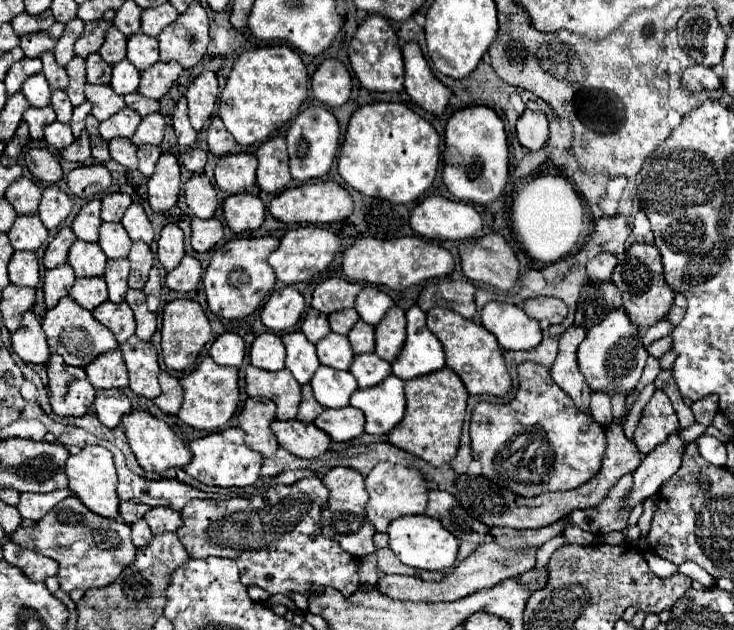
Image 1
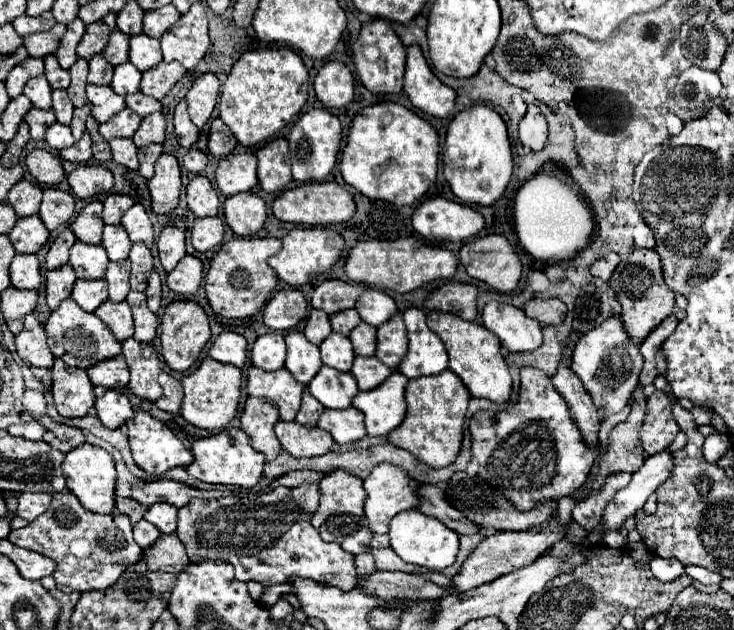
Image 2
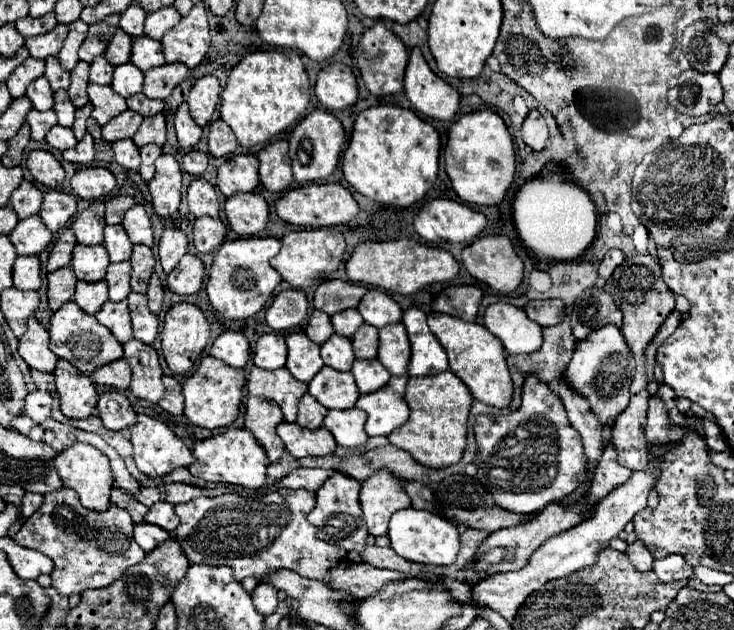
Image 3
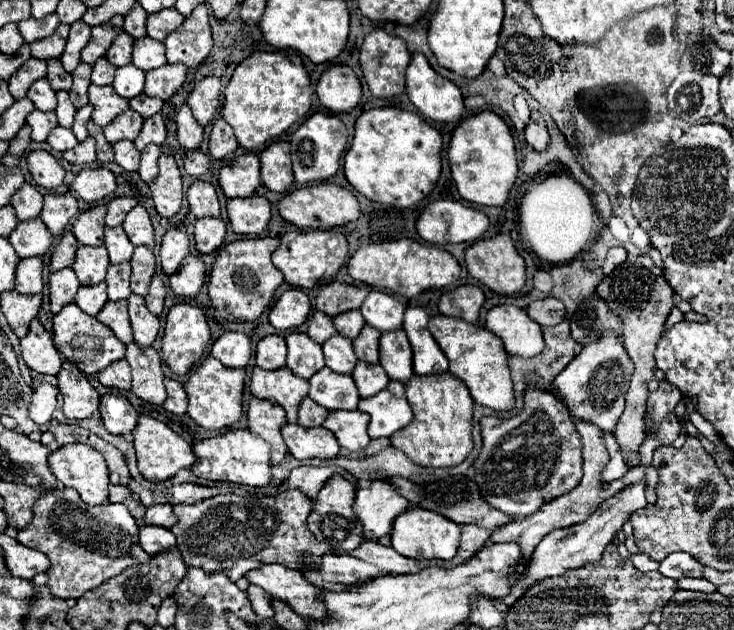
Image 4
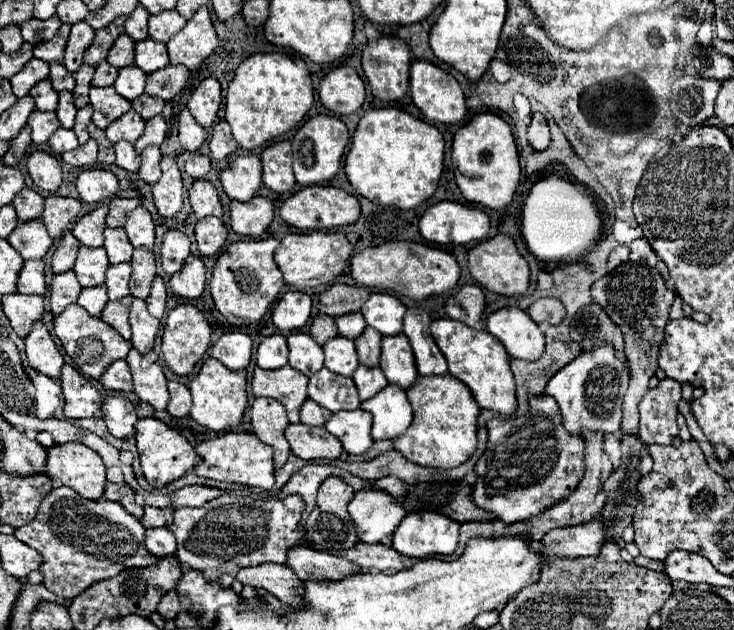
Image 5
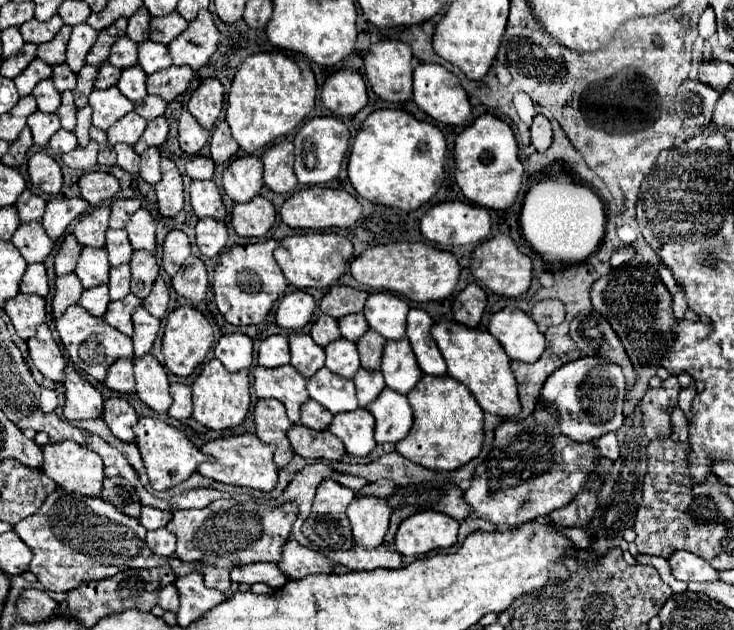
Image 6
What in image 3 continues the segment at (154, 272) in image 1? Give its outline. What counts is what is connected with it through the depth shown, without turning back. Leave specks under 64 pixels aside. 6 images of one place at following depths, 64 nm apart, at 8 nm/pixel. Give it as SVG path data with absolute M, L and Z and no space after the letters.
M152 274L146 296L148 296L148 308L150 308L154 314L158 314L160 308L162 308L162 284L160 284L158 274Z

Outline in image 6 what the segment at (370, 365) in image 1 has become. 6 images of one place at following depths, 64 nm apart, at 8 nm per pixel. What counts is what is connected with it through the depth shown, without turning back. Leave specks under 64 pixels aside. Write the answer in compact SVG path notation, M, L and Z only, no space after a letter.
M360 368L354 374L354 384L356 384L356 396L362 408L366 408L372 400L376 400L376 396L386 388L384 376L380 370L364 370Z

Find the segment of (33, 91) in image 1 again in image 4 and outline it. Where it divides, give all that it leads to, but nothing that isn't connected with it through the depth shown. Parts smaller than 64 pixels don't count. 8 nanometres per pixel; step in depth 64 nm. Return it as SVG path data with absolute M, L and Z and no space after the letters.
M40 78L40 80L36 80L36 84L30 86L28 98L42 112L48 112L48 110L54 110L56 108L56 92L52 90L52 86L48 84L46 78Z

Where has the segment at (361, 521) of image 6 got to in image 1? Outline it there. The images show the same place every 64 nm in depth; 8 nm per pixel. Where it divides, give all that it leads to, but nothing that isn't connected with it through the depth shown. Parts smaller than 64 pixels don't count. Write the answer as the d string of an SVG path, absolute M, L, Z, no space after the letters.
M376 464L372 472L366 476L366 490L370 500L366 504L366 516L374 524L378 532L386 532L388 524L404 514L424 514L428 506L428 482L418 468L404 468L396 464Z

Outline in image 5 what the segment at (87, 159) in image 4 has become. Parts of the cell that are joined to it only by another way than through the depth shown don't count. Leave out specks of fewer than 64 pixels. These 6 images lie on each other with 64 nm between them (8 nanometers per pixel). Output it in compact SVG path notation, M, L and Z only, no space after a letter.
M90 138L86 144L78 146L76 150L64 152L62 154L62 160L66 164L70 164L70 166L82 166L82 168L86 168L86 166L94 166L96 164L96 152L98 152L96 140Z

